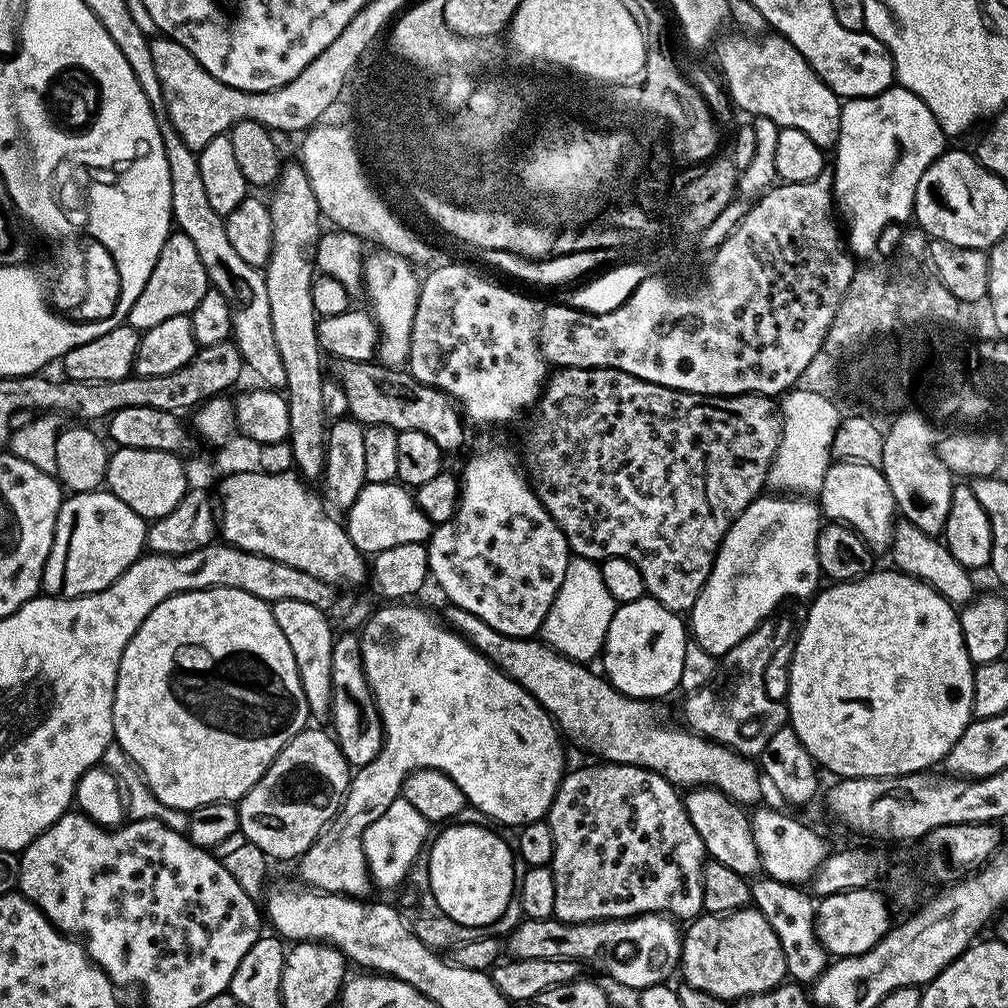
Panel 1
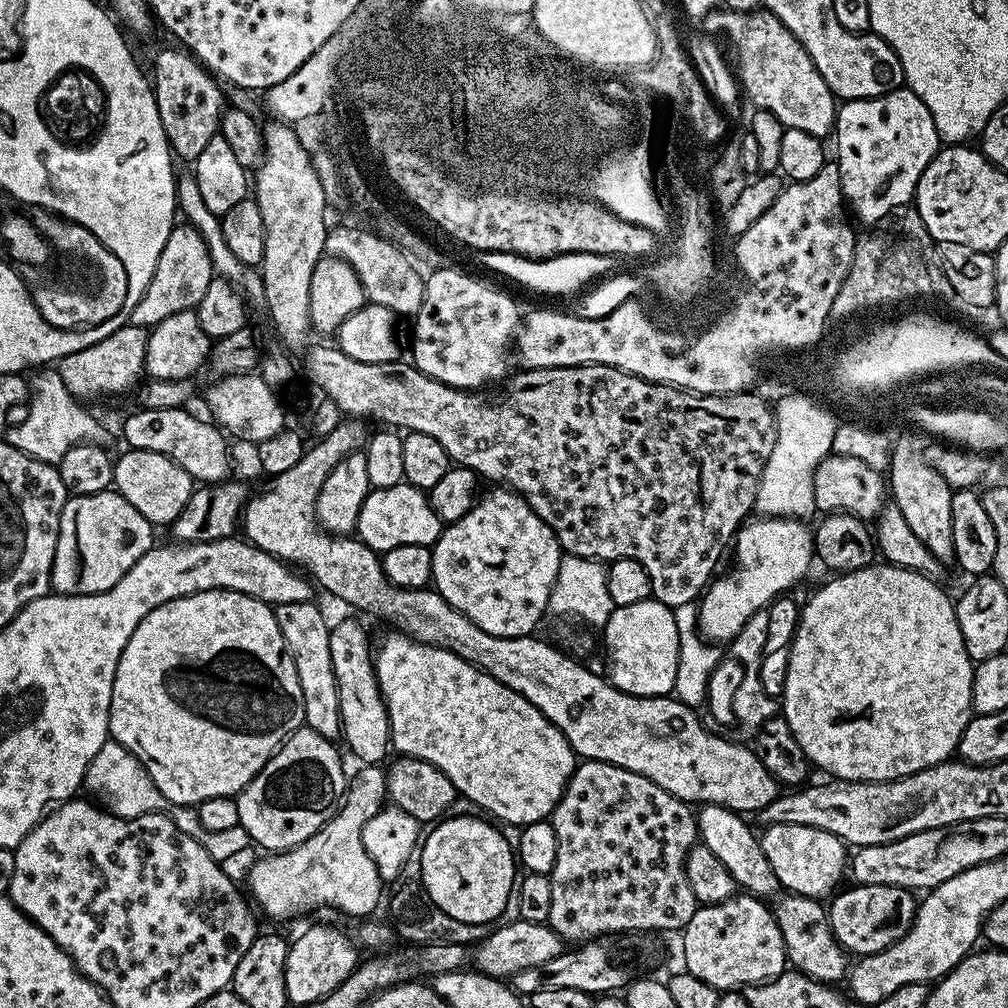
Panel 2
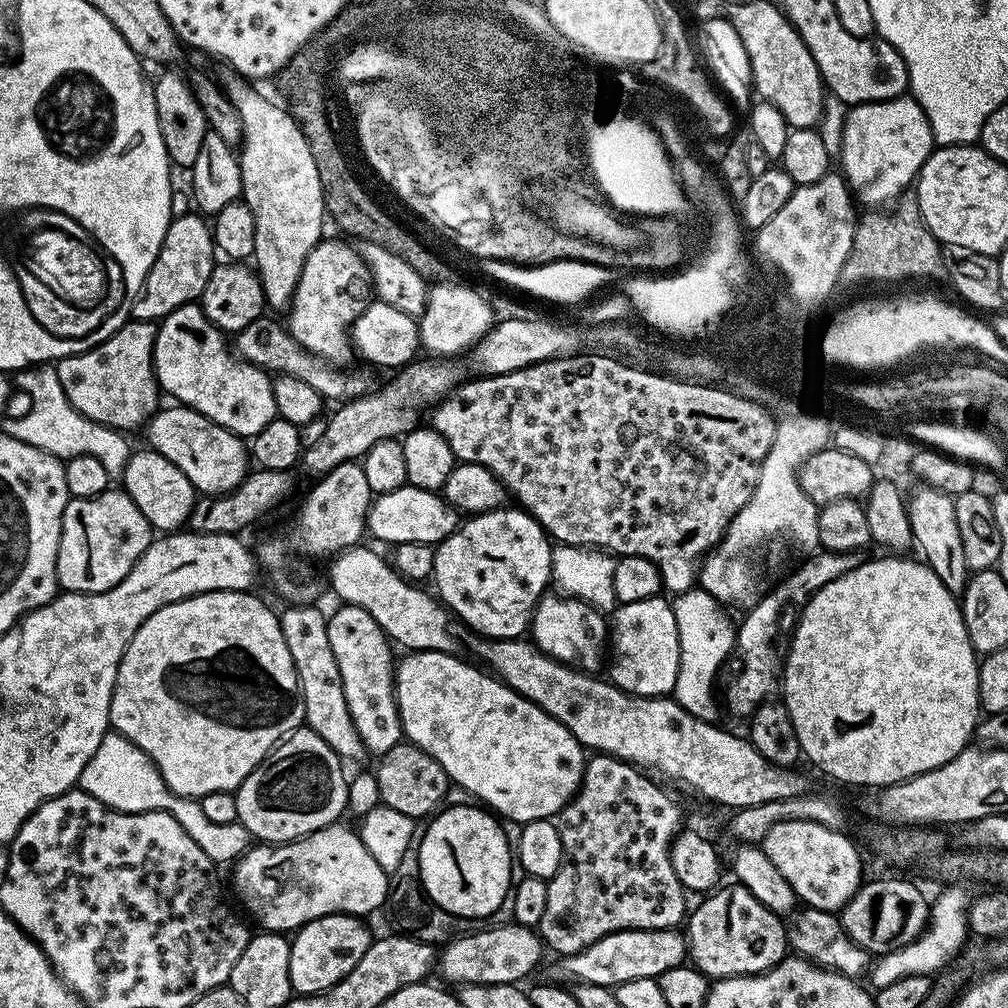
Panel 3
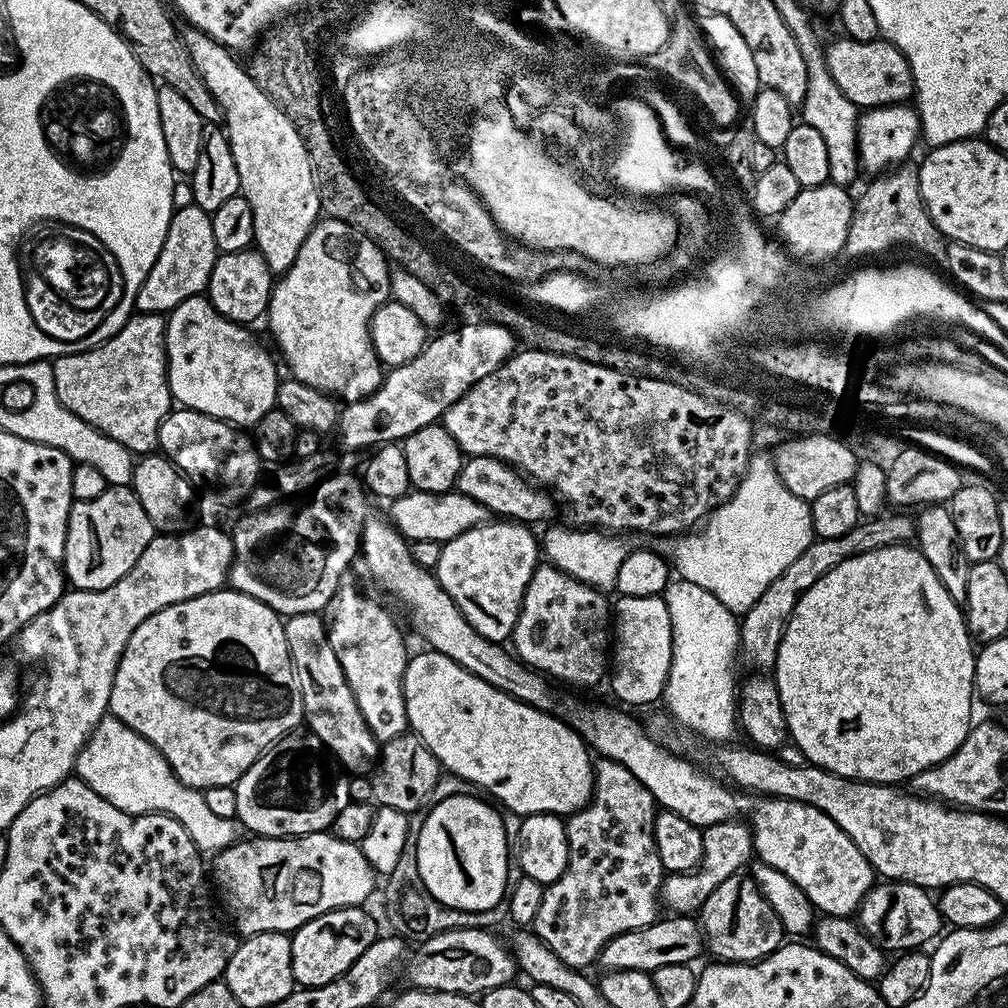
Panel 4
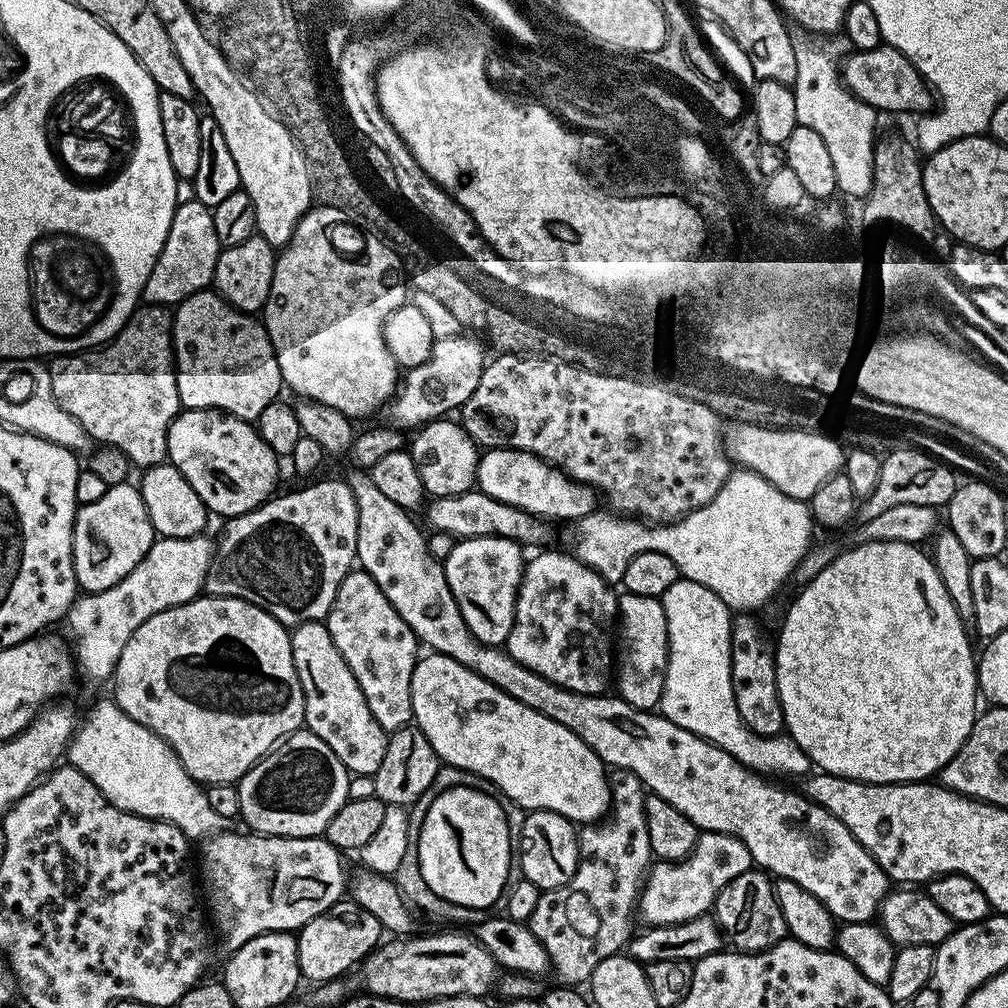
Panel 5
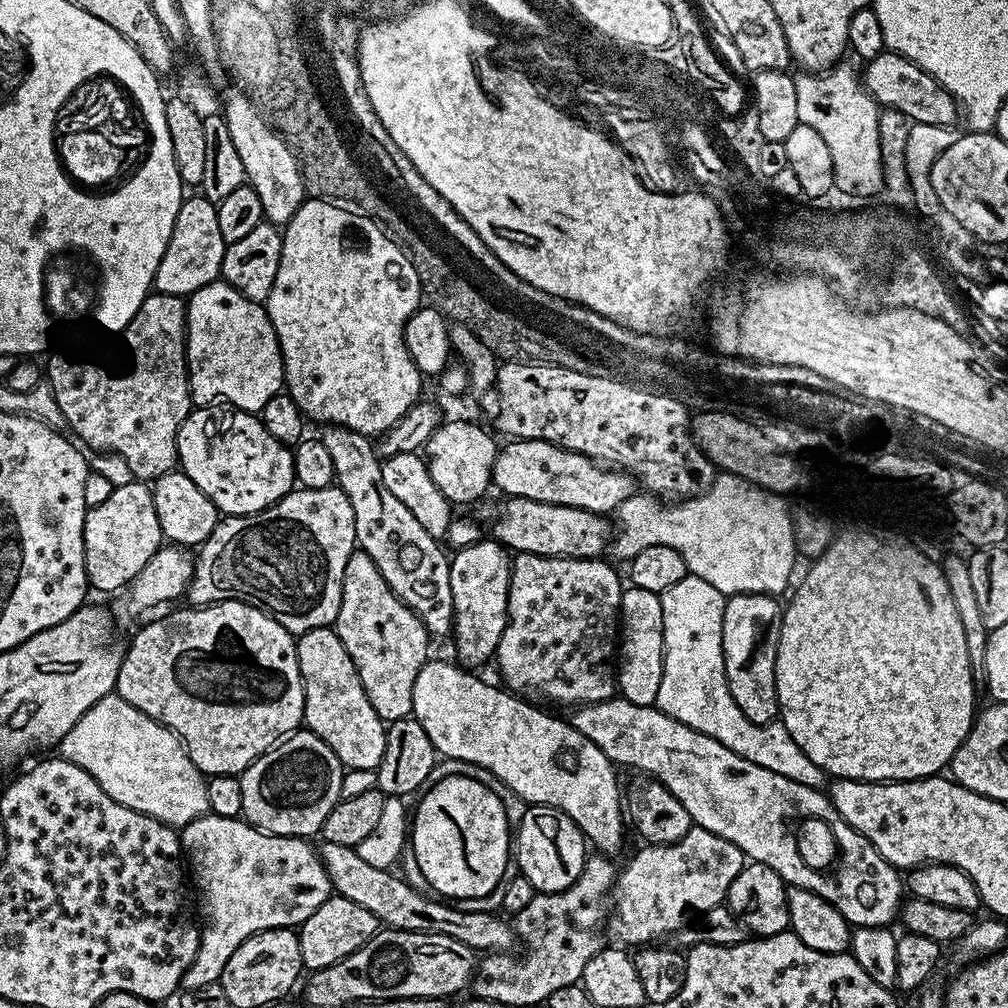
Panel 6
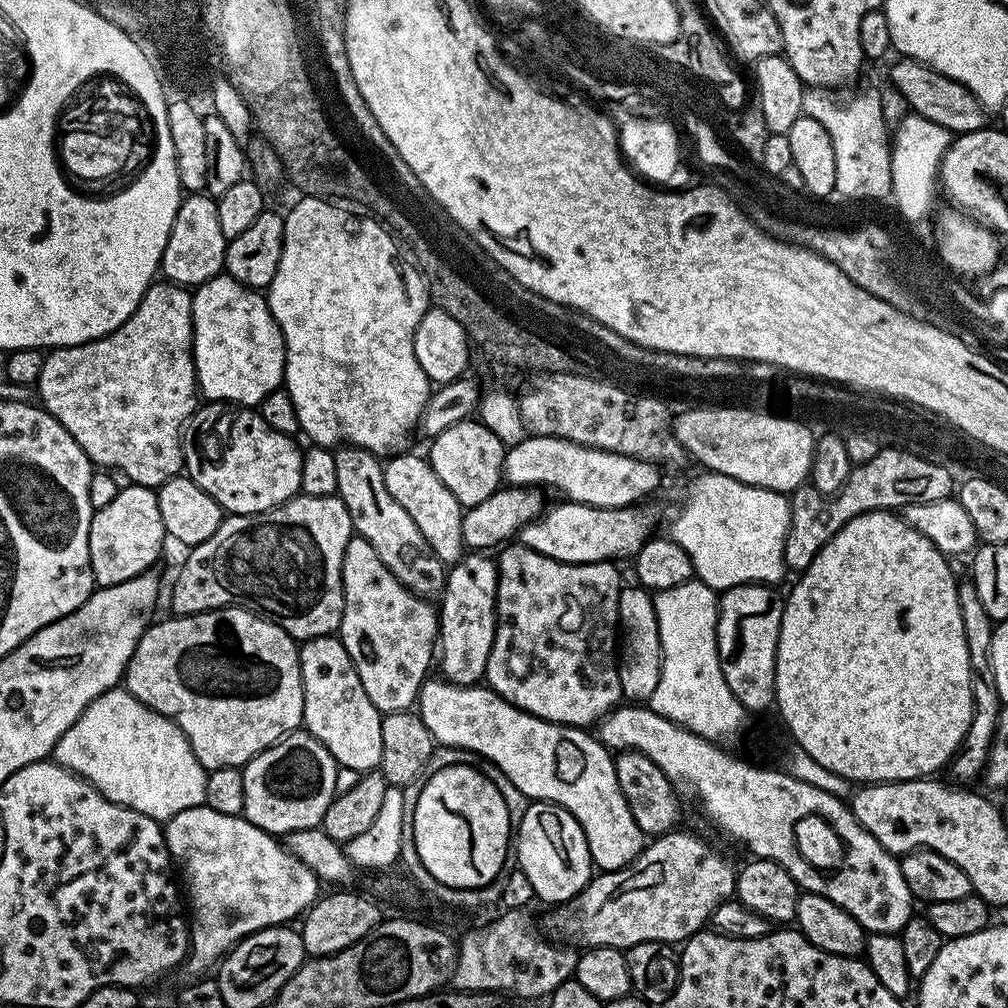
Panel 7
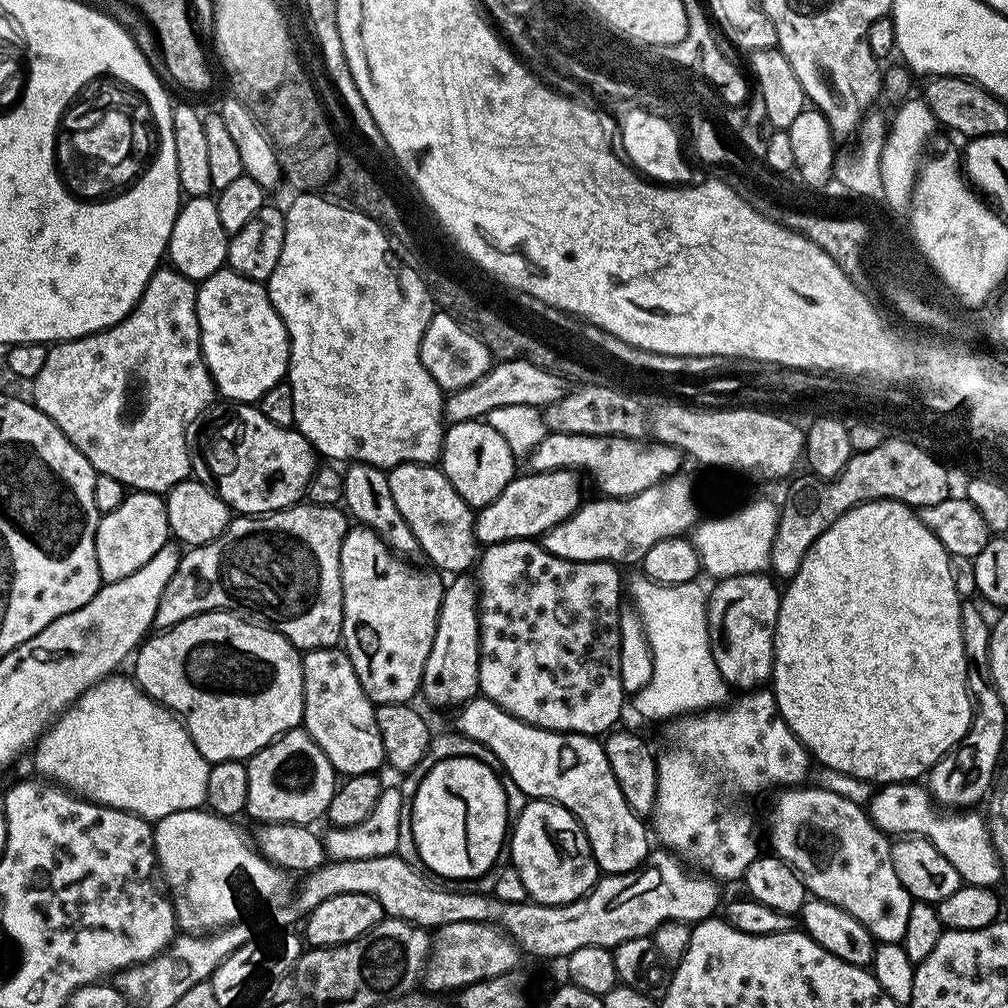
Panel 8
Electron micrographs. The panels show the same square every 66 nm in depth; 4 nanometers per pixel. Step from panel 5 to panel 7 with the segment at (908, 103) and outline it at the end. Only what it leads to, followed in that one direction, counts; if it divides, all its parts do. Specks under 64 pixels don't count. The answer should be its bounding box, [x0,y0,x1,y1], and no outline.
[890,58,985,134]

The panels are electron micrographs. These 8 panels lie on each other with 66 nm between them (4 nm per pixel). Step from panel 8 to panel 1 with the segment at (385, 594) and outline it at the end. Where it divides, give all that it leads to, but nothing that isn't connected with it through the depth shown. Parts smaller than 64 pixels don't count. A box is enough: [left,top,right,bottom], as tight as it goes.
[331,635,384,769]

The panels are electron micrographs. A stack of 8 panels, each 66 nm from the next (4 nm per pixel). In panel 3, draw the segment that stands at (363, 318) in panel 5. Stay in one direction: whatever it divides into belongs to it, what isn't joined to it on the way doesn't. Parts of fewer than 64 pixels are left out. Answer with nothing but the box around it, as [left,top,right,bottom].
[286,239,373,366]

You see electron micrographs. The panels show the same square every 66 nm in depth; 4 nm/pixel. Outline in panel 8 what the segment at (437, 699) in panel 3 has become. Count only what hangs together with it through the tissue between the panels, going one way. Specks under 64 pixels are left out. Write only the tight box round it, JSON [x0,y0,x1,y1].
[456,698,650,873]

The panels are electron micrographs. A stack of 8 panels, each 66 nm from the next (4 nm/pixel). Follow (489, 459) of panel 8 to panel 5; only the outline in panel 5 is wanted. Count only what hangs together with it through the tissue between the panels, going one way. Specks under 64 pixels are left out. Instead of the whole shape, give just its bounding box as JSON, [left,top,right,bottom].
[410,419,481,497]

